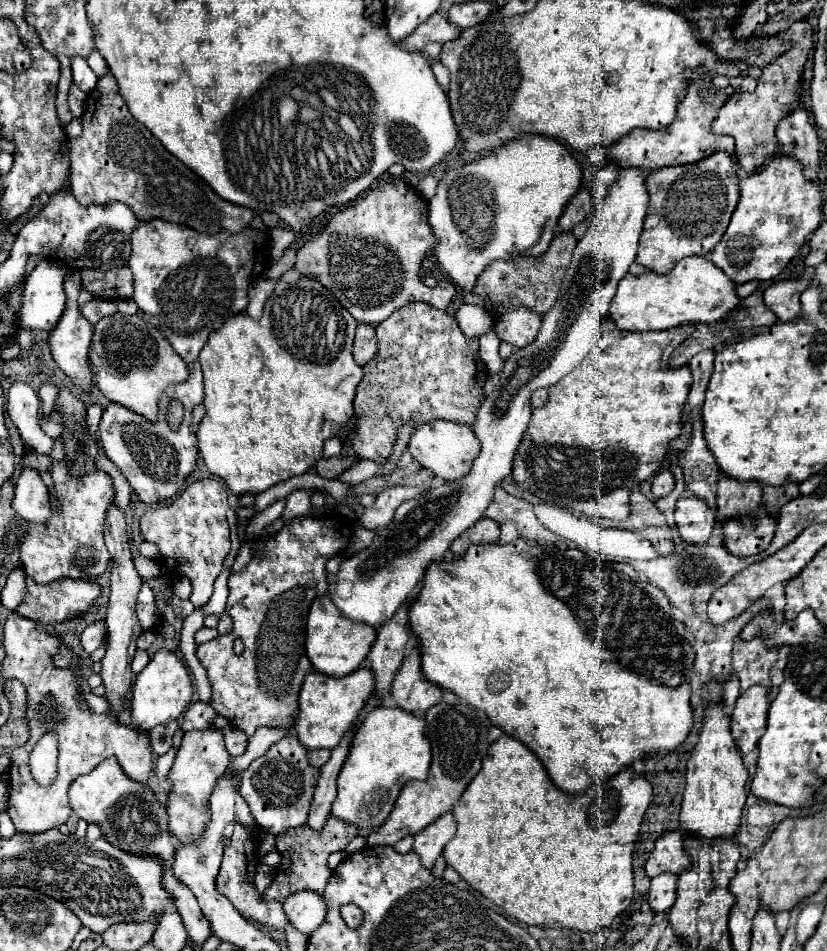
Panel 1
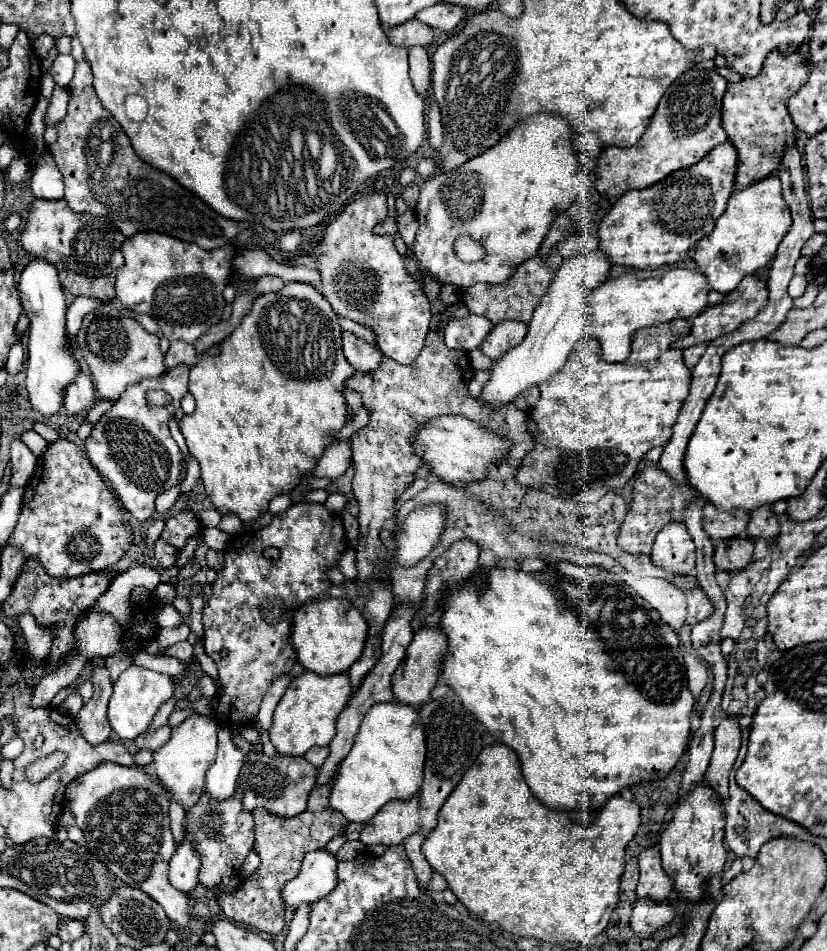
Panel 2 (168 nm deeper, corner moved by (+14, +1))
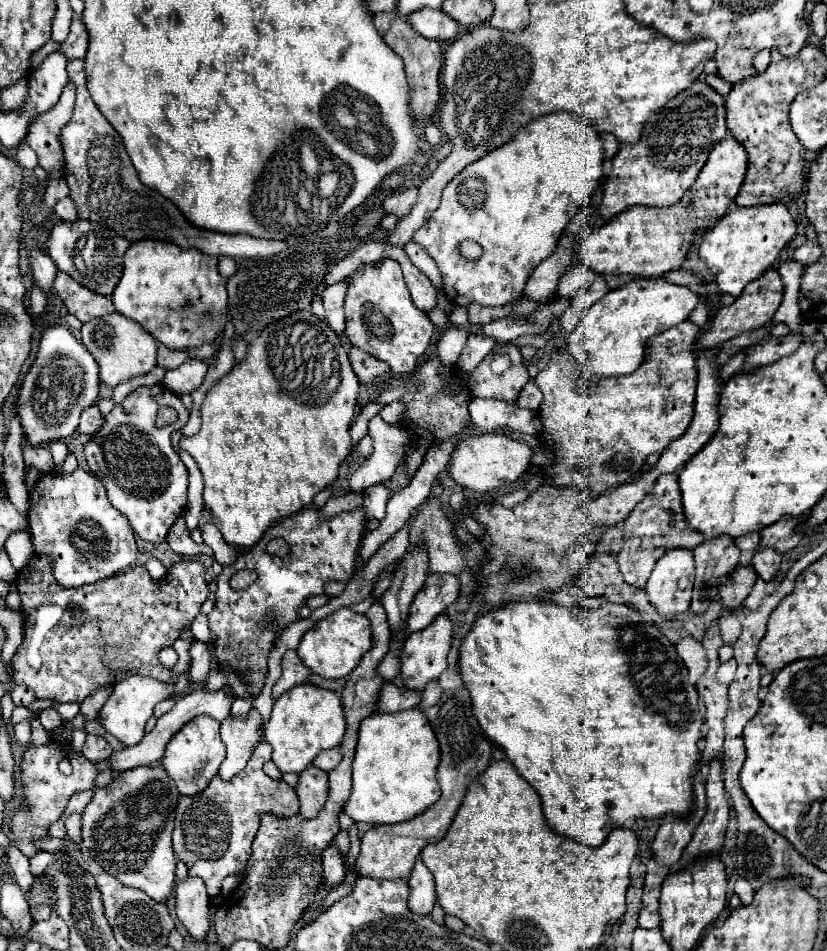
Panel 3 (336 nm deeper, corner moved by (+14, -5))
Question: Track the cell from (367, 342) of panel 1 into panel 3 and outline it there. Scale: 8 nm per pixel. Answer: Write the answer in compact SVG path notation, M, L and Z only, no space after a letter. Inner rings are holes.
M354 347L348 349L348 359L350 359L350 365L352 365L356 377L362 383L372 383L374 379L378 379L390 371L388 363L384 363L360 349L354 349Z

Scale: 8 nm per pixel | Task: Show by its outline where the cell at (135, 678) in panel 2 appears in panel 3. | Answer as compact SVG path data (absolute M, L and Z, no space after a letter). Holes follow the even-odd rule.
M130 675L126 679L122 679L120 683L114 685L112 695L108 697L108 701L104 703L104 707L100 709L98 717L102 727L114 735L116 739L120 739L126 747L136 745L138 741L142 741L144 737L144 727L146 721L152 717L152 709L156 703L170 699L174 693L170 683L162 683L158 679L150 679L150 677L140 677L140 675Z

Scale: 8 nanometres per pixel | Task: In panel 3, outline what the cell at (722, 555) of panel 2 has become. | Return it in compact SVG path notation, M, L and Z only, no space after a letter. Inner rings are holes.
M738 565L732 573L728 573L728 579L720 583L720 599L722 605L728 609L736 609L744 603L748 597L752 585L756 581L756 571L752 565Z

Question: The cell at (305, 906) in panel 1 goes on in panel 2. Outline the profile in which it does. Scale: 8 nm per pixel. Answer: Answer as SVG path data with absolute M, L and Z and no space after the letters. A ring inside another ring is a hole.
M326 849L306 853L298 877L284 887L284 903L292 909L298 909L302 903L314 903L330 895L338 879L336 865L336 857Z

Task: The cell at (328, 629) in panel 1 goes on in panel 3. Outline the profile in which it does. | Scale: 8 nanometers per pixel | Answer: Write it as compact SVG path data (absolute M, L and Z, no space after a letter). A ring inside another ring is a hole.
M340 609L328 615L326 619L318 621L312 629L304 633L296 653L312 673L324 679L344 679L360 663L362 655L370 647L372 647L370 621L364 615L354 613L352 609Z

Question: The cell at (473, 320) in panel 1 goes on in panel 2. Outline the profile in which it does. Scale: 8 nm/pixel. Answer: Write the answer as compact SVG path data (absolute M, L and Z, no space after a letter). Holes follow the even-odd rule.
M468 315L462 319L450 319L444 329L444 343L450 349L474 351L480 347L484 337L492 331L492 321L480 315Z

